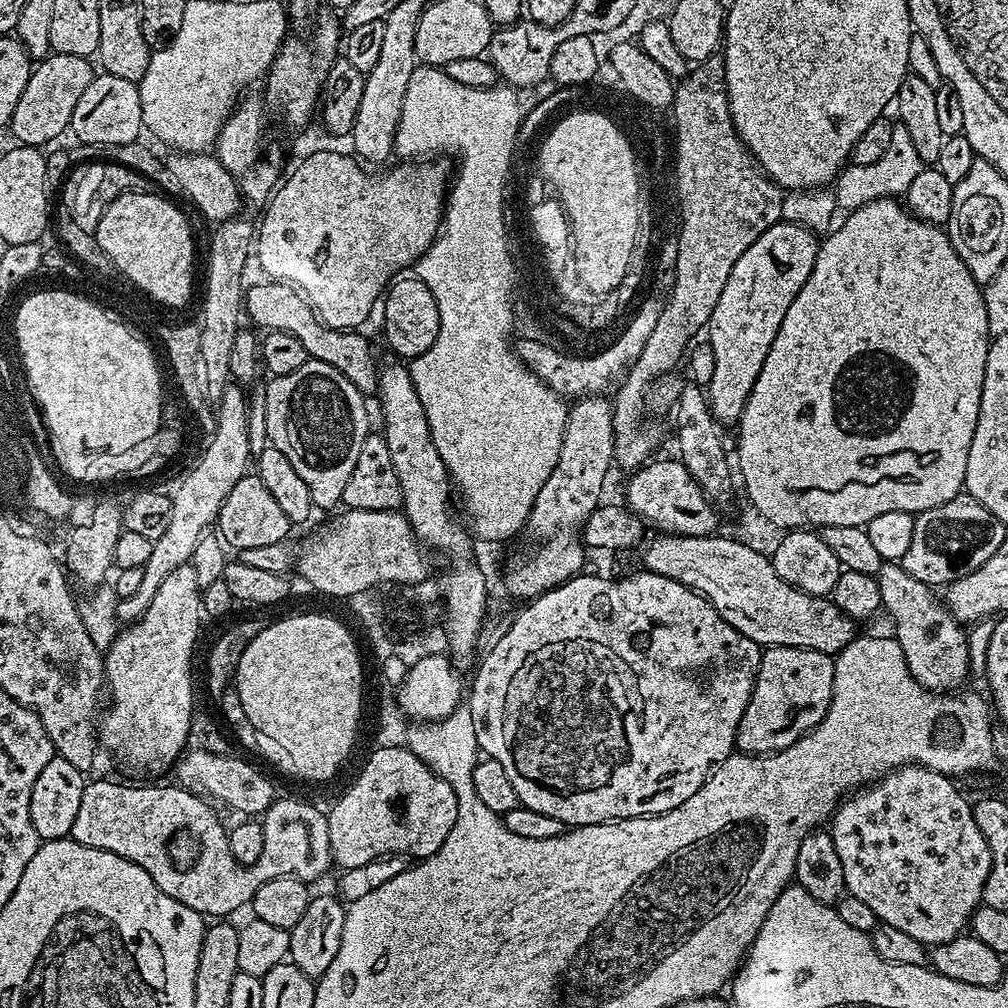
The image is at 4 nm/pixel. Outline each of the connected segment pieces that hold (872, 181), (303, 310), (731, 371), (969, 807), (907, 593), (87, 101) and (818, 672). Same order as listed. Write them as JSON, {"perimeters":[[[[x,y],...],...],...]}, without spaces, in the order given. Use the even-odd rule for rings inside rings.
{"perimeters":[[[[899,122],[893,123],[890,146],[887,148],[886,154],[882,154],[882,158],[878,158],[878,162],[870,162],[870,166],[849,163],[836,177],[834,195],[837,209],[849,213],[875,200],[903,197],[908,191],[910,182],[914,182],[914,178],[918,178],[918,174],[925,166],[924,161],[920,160],[918,156],[918,149],[914,146],[914,141],[910,138],[906,126]]],[[[279,282],[263,283],[256,284],[253,288],[251,285],[244,298],[247,319],[249,316],[257,329],[294,334],[294,338],[298,338],[298,342],[306,346],[306,354],[311,359],[326,362],[346,374],[346,378],[350,378],[350,382],[354,382],[360,392],[372,394],[377,391],[378,360],[372,357],[372,348],[368,345],[367,338],[360,336],[364,334],[323,324],[316,316],[316,311],[292,285]]],[[[781,222],[770,226],[734,262],[734,270],[730,270],[726,286],[722,286],[722,298],[718,298],[706,329],[707,343],[714,350],[714,378],[706,386],[706,395],[717,421],[739,421],[750,390],[758,382],[762,362],[766,362],[774,338],[778,338],[778,326],[782,326],[782,318],[786,318],[786,310],[790,310],[798,290],[806,286],[819,249],[817,233],[798,224]]],[[[907,764],[904,768],[896,768],[887,776],[882,776],[879,780],[851,793],[830,817],[830,825],[832,824],[830,833],[834,849],[838,852],[839,861],[842,862],[847,895],[858,898],[861,902],[866,902],[866,906],[870,906],[870,910],[874,910],[879,923],[894,926],[897,930],[910,934],[910,938],[918,938],[918,942],[922,942],[926,946],[950,942],[969,927],[969,920],[972,919],[976,908],[982,904],[986,880],[990,878],[992,866],[990,846],[986,842],[982,830],[978,828],[973,805],[970,800],[968,804],[967,798],[956,789],[956,784],[957,781],[953,777],[944,776],[941,772],[923,768],[920,764]]],[[[898,562],[884,563],[875,577],[882,594],[883,611],[888,611],[896,623],[894,638],[902,646],[912,676],[928,690],[944,690],[959,685],[956,683],[970,672],[970,636],[960,621],[944,607],[943,599],[937,593],[935,596],[929,585],[918,582],[918,578],[910,578]]],[[[96,74],[93,75],[90,86],[86,86],[82,98],[78,98],[78,106],[74,106],[70,132],[71,135],[76,135],[75,139],[82,144],[90,142],[135,144],[141,139],[143,127],[137,81]]],[[[771,646],[763,649],[756,685],[736,731],[736,748],[744,754],[778,752],[818,727],[834,694],[833,657],[818,650]]]]}

